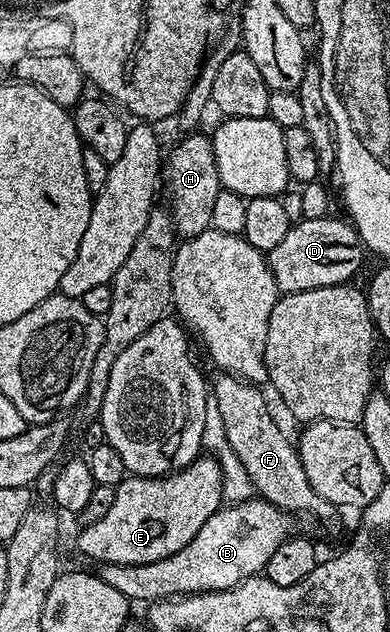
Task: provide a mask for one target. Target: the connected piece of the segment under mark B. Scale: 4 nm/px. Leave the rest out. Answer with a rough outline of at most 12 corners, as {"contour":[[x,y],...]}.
{"contour":[[218,508],[172,557],[96,573],[135,604],[232,589],[265,572],[295,516]]}

